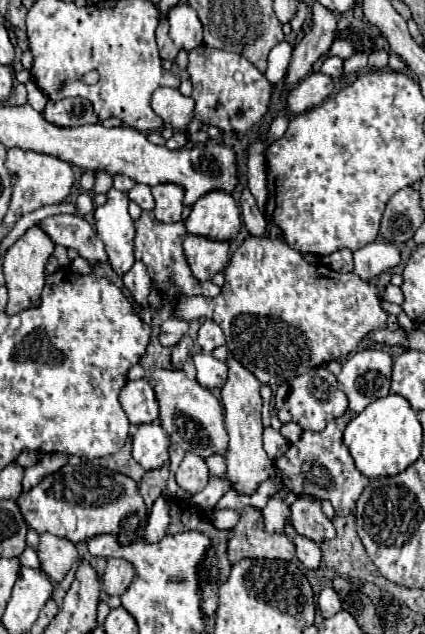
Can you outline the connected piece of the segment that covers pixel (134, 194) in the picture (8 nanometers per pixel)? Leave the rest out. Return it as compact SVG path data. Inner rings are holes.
M137 183L137 185L129 191L129 199L137 201L137 203L141 205L141 209L145 209L145 211L151 211L153 205L155 205L153 195L151 195L151 187L149 187L149 185L141 185L141 183Z

